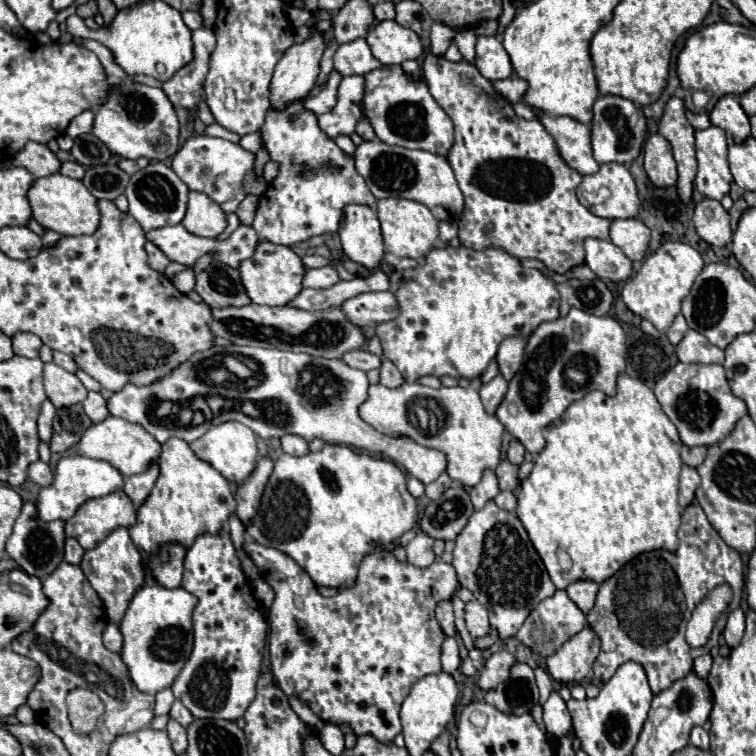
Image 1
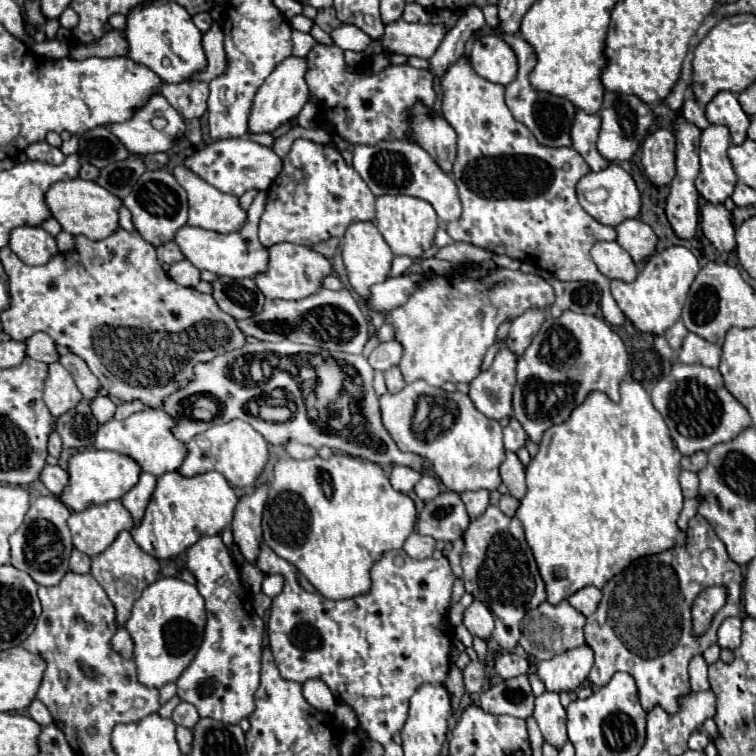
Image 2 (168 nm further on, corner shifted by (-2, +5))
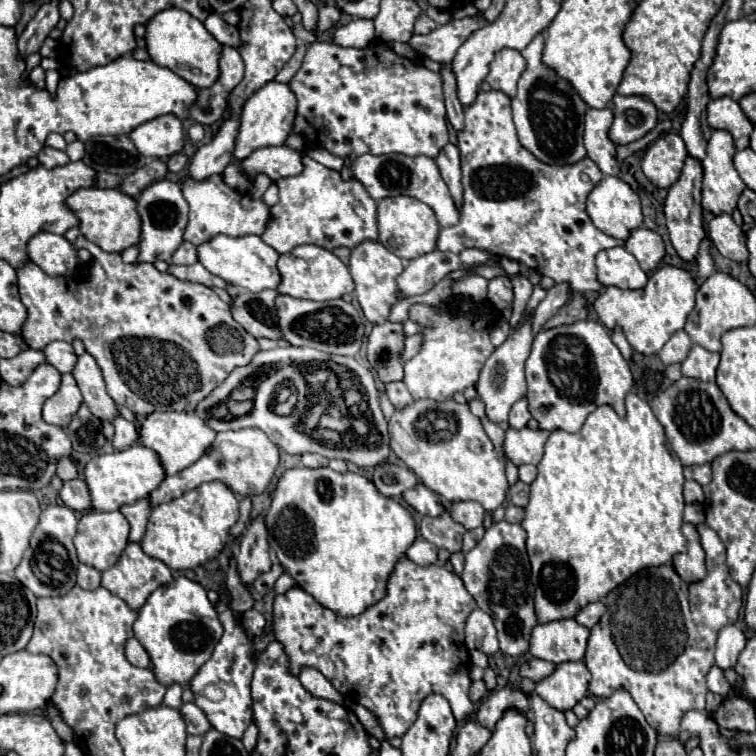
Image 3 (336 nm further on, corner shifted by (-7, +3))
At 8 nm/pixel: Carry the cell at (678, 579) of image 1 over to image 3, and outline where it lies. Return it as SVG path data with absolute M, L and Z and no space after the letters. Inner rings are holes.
M699 524L697 532L701 536L701 546L707 554L707 576L703 580L687 584L677 574L677 570L667 564L639 570L621 586L611 590L603 600L607 612L591 628L587 654L585 654L585 664L593 676L589 680L589 692L593 696L607 698L611 696L611 692L615 692L615 688L627 688L633 700L637 702L637 706L641 708L641 712L645 714L647 722L657 732L671 736L679 732L685 712L705 708L705 694L707 694L705 676L715 662L713 656L715 656L717 632L723 626L733 624L743 606L743 588L729 574L725 546L721 538L705 524Z

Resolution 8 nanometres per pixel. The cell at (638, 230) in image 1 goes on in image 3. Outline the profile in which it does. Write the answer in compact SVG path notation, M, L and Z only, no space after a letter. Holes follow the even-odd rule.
M645 226L635 228L629 234L629 238L625 240L625 248L637 258L639 266L645 272L655 270L665 256L665 244L663 244L661 236Z

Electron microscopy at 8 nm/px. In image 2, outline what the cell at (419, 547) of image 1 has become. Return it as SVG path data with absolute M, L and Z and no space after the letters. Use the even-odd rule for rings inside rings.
M412 532L410 538L408 538L406 544L404 544L404 552L406 552L410 558L422 560L422 558L430 558L430 556L432 556L434 546L436 546L436 540L434 540L434 538L422 536L422 534L418 534L418 532Z

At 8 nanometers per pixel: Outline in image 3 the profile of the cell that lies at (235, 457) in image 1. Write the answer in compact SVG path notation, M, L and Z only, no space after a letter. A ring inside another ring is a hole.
M241 428L241 430L219 432L217 438L213 440L211 448L195 464L177 472L175 476L167 476L159 484L159 488L151 492L151 506L169 502L169 500L181 496L183 492L193 490L197 486L201 486L203 482L211 482L211 480L225 482L235 494L241 494L241 496L261 494L267 488L267 484L271 482L277 464L279 464L279 448L259 428Z

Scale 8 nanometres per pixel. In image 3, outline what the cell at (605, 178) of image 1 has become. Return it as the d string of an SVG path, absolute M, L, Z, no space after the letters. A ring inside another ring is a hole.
M603 176L591 190L587 196L587 214L601 232L621 240L643 224L639 196L617 176Z

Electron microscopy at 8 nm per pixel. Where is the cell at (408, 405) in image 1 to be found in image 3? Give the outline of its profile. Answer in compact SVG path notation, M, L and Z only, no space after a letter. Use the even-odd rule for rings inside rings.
M415 400L413 404L395 410L389 420L391 450L417 478L441 494L449 502L477 500L487 512L493 512L507 492L505 462L497 456L481 420L471 412L469 404L447 400Z

